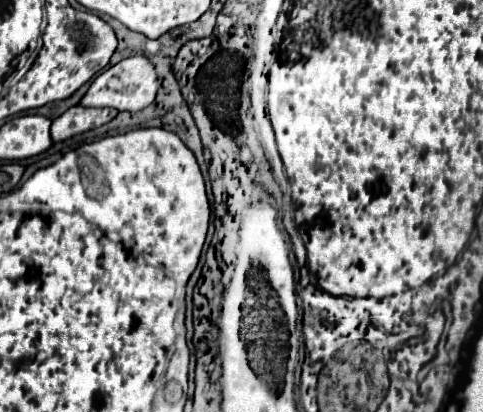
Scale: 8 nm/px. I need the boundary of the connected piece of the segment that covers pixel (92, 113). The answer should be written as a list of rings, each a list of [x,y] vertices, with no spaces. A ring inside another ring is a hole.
[[[75,105],[53,121],[51,137],[53,137],[55,143],[65,141],[73,135],[85,133],[89,129],[95,129],[95,127],[101,127],[101,125],[109,123],[111,119],[115,119],[117,113],[119,111],[115,111],[115,109],[95,109],[95,107]]]

